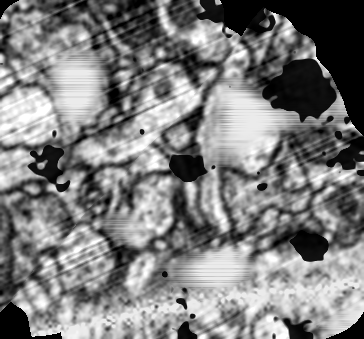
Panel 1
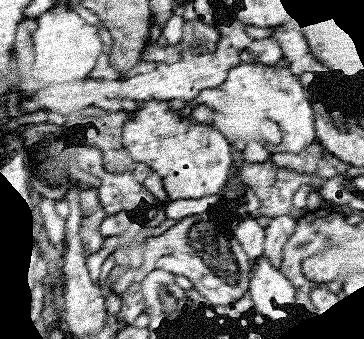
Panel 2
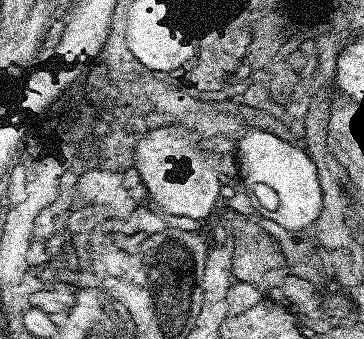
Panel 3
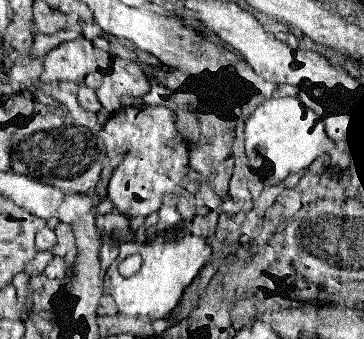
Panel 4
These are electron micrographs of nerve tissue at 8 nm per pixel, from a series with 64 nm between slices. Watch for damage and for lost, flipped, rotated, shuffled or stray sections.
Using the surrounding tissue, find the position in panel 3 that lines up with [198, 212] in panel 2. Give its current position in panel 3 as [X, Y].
[174, 232]

